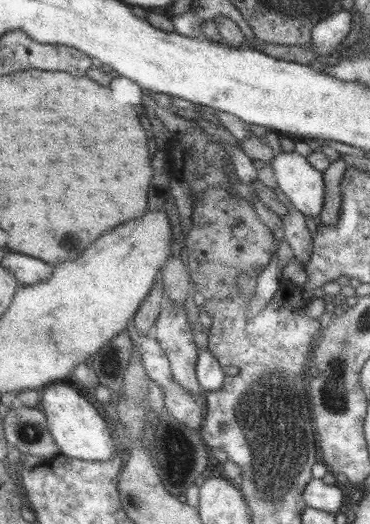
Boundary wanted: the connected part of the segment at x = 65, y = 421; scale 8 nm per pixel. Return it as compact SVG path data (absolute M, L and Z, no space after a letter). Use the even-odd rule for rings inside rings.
M50 383L40 390L39 406L46 426L59 454L81 461L107 461L120 451L116 438L106 428L106 421L92 403L83 397L83 390L68 383Z

